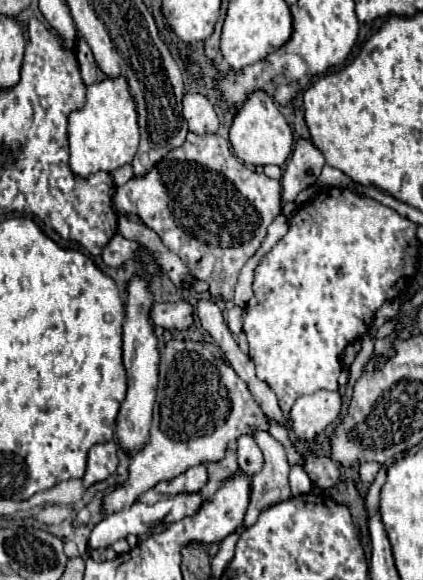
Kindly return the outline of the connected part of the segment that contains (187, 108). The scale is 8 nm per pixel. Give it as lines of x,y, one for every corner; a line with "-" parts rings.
188,92
184,96
184,118
188,122
188,130
194,134
216,134
218,130
218,116
208,102
206,96
198,92

